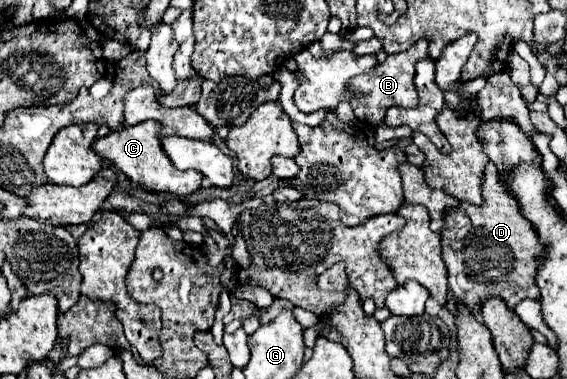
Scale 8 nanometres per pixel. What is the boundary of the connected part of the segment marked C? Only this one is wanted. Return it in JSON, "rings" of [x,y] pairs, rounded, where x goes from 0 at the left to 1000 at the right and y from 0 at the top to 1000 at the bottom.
{"rings":[[[256,317],[242,332],[213,338],[196,348],[185,364],[171,364],[171,375],[164,375],[164,396],[178,417],[199,427],[203,449],[220,459],[224,475],[231,475],[235,485],[245,485],[249,496],[263,507],[291,507],[291,512],[305,512],[319,522],[340,512],[354,491],[354,459],[340,449],[330,449],[330,454],[312,449],[305,427],[298,427],[298,417],[291,412],[287,391],[280,385],[277,348],[280,348],[280,327],[273,317]]]}

